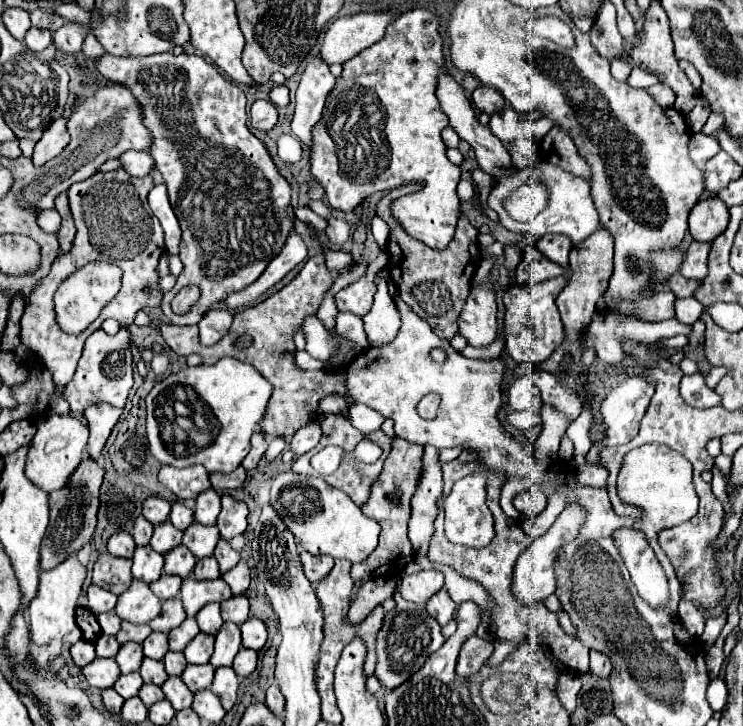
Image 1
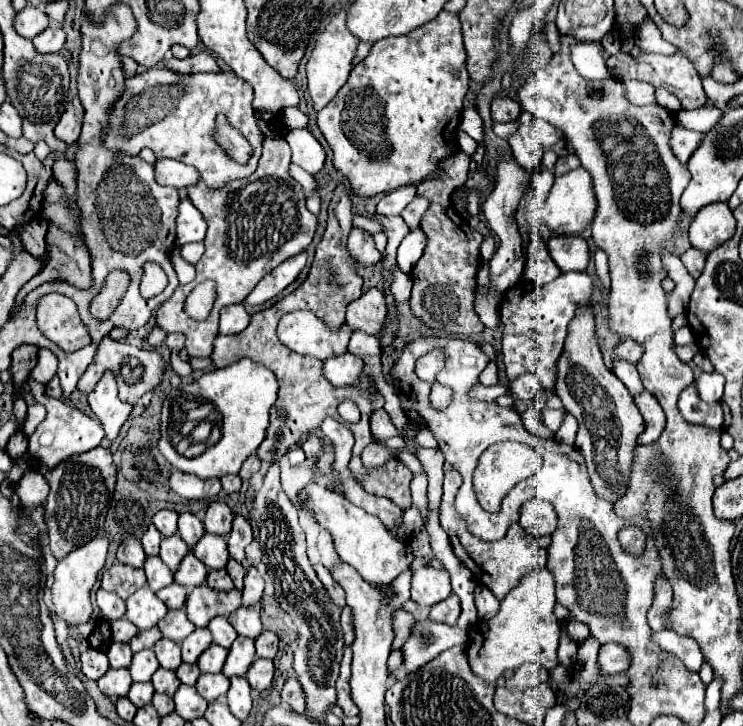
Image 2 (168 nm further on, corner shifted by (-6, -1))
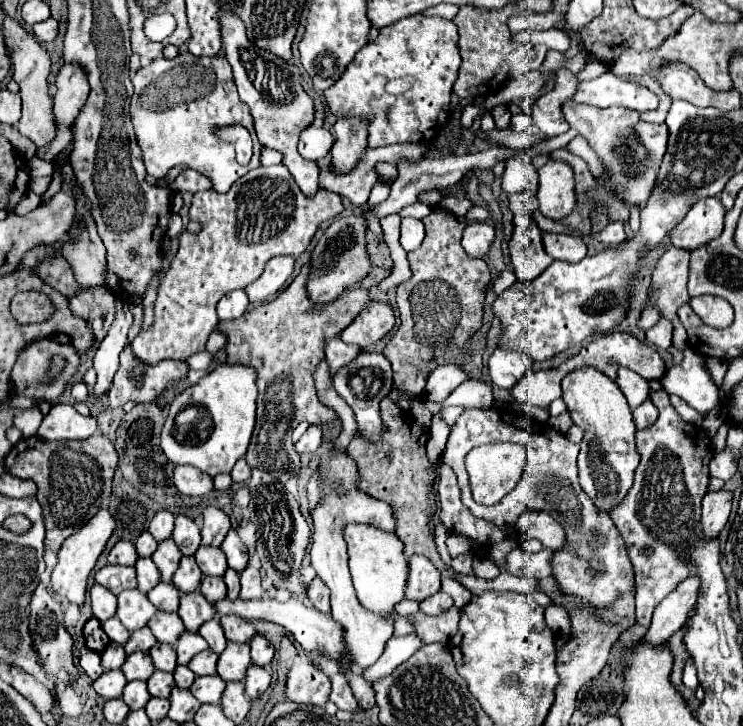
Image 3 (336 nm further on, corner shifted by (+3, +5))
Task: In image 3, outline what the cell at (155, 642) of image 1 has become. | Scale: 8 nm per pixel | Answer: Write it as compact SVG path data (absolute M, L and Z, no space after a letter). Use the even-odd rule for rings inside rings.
M156 643L154 649L150 649L150 655L152 655L152 659L154 659L156 669L168 671L168 673L172 673L172 671L176 669L176 651L174 651L174 647Z

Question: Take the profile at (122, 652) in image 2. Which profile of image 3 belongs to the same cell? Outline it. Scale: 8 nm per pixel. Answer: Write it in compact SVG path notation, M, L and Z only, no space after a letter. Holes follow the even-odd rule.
M108 643L108 647L104 649L102 653L102 665L106 671L110 669L120 669L126 661L126 653L124 653L124 647L118 645L118 643Z

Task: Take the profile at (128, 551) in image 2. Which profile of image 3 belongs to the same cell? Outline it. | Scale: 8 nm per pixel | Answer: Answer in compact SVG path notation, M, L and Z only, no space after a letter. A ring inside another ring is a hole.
M118 541L108 555L108 561L112 565L134 565L136 559L138 559L136 547L130 541Z

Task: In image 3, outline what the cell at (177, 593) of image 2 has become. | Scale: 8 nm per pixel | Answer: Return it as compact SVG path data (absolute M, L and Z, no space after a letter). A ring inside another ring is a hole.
M158 583L148 593L148 599L156 605L156 609L174 613L178 611L178 605L180 605L180 591L172 583Z

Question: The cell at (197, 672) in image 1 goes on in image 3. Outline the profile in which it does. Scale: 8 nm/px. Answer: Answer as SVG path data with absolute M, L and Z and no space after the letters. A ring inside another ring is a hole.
M214 675L214 677L196 677L190 691L200 703L214 703L216 705L216 703L220 703L224 685L226 683L218 675Z

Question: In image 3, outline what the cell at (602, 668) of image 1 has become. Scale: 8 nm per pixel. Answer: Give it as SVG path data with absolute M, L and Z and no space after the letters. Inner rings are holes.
M698 575L684 579L654 611L652 625L646 633L646 641L650 643L662 643L670 635L674 635L686 621L686 613L694 607L698 599L700 579Z

